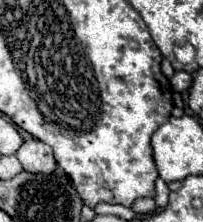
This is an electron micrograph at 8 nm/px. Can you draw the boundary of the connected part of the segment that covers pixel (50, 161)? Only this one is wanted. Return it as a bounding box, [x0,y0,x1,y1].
[17,138,55,174]

